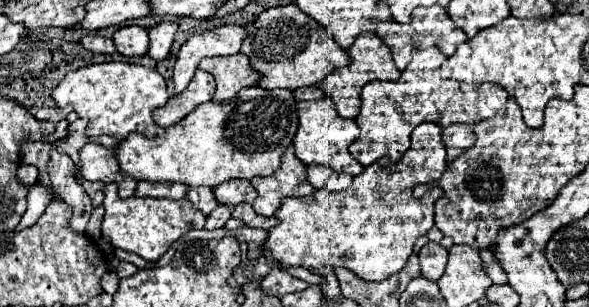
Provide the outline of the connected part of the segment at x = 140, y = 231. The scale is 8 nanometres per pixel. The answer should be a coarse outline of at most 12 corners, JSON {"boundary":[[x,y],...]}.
{"boundary":[[105,186],[103,236],[157,262],[203,228],[189,200],[123,200]]}

